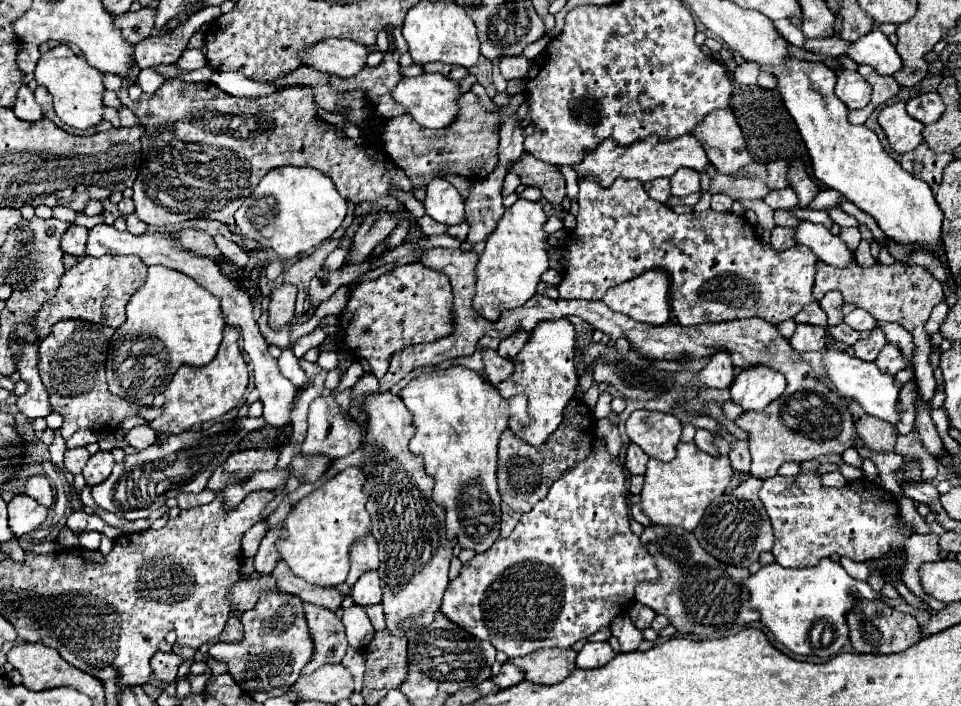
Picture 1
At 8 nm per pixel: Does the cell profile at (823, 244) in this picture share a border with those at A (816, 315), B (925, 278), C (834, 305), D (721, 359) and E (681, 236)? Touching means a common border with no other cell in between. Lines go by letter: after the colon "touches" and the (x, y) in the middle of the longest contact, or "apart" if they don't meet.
A: apart
B: touches (835, 266)
C: apart
D: apart
E: touches (809, 249)

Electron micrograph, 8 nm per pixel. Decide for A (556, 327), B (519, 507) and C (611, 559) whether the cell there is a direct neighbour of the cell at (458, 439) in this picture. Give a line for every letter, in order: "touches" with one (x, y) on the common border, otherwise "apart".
A: touches (506, 397)
B: touches (497, 482)
C: touches (490, 547)

